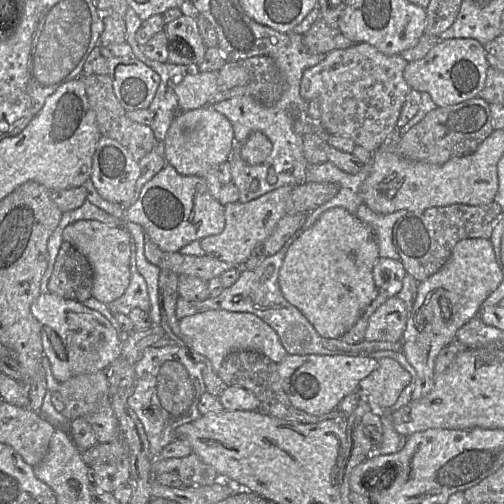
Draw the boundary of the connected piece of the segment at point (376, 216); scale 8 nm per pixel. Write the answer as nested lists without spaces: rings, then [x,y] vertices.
[[[362,203],[356,212],[356,216],[369,225],[374,232],[379,248],[379,256],[400,260],[400,256],[392,241],[392,229],[395,223],[408,210],[398,210],[389,214],[381,214],[372,211]]]

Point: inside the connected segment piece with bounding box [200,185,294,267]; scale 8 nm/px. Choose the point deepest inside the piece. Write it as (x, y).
(248, 224)

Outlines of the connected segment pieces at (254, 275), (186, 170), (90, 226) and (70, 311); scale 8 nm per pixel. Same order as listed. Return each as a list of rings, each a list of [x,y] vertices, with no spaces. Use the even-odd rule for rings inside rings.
[[[294,239],[287,240],[277,253],[267,256],[254,270],[241,268],[238,280],[232,286],[223,289],[215,298],[207,298],[203,301],[186,301],[182,297],[178,297],[176,301],[177,319],[180,321],[187,316],[216,309],[229,312],[249,312],[261,318],[276,331],[283,347],[290,355],[369,356],[379,350],[402,351],[402,340],[401,342],[389,342],[364,339],[357,344],[349,344],[341,338],[324,338],[318,334],[301,311],[284,298],[279,287],[279,272],[288,248],[294,241]]]
[[[209,104],[177,113],[166,133],[164,155],[167,164],[173,166],[178,173],[204,177],[209,170],[229,160],[234,144],[231,122]]]
[[[97,220],[76,221],[63,232],[63,240],[74,245],[92,267],[92,296],[107,306],[120,298],[130,284],[131,237],[125,227],[112,227]]]
[[[49,292],[41,293],[32,304],[31,312],[42,327],[43,353],[59,384],[74,376],[106,370],[121,356],[122,341],[112,324],[82,303]]]

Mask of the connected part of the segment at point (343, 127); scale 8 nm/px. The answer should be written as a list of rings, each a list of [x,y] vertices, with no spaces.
[[[368,43],[326,53],[325,58],[304,70],[300,95],[306,101],[317,100],[321,108],[320,125],[330,134],[351,138],[374,152],[396,128],[406,97],[411,90],[404,79],[407,61],[400,55],[388,56]]]

